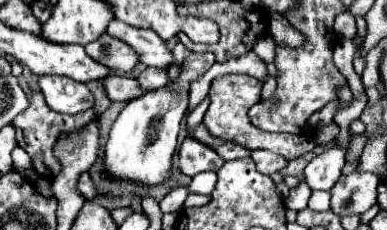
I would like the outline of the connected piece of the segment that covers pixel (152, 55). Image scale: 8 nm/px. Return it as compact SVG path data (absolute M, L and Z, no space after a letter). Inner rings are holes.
M113 19L113 21L109 21L107 33L115 35L117 39L123 39L125 43L131 43L131 47L135 47L135 51L139 51L141 63L145 63L149 67L171 69L173 65L179 65L177 59L173 57L173 51L167 47L167 43L151 29L131 27L119 19Z

